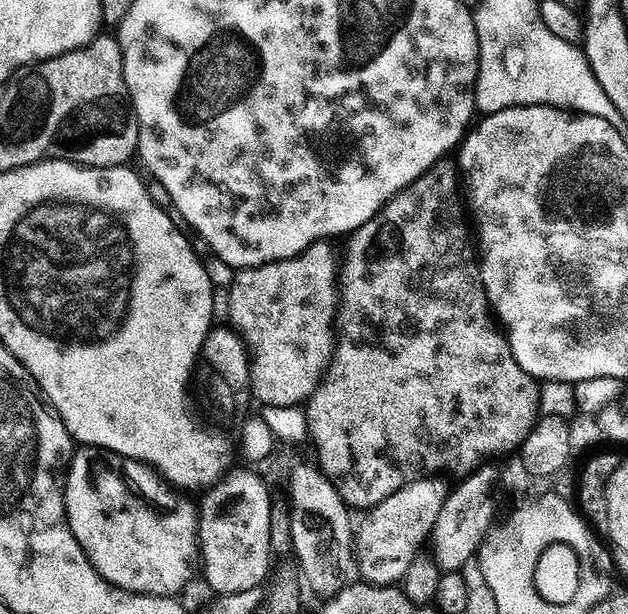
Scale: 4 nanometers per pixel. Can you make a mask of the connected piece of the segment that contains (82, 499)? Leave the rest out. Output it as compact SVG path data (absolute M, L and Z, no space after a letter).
M81 445L72 455L72 461L68 464L66 477L64 479L64 507L66 516L70 524L70 532L78 540L82 552L90 560L90 564L99 572L112 586L117 586L123 590L129 590L135 594L153 594L154 596L179 595L179 590L184 590L188 586L188 581L192 578L192 573L198 570L198 506L195 501L191 502L191 497L185 496L173 483L161 477L159 471L150 466L147 462L140 462L137 458L127 458L118 452L103 450L100 446Z

